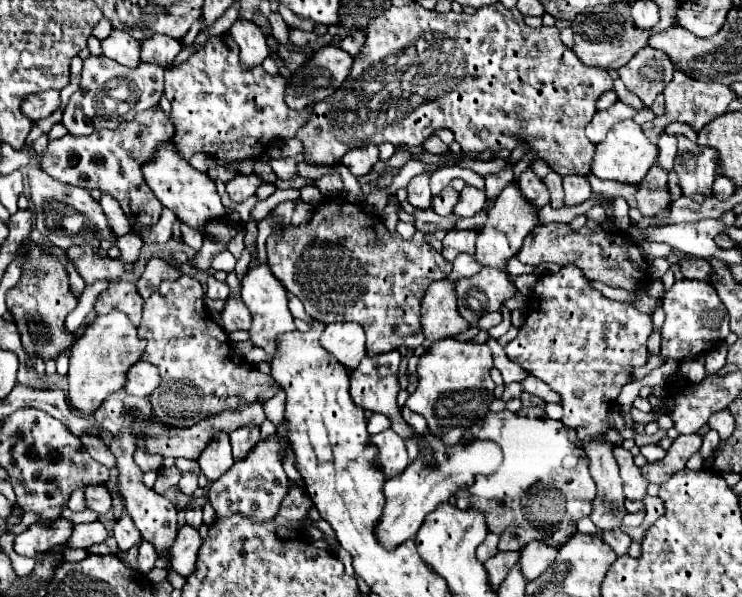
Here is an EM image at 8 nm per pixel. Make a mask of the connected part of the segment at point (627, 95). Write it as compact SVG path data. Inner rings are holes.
M620 79L614 81L612 90L617 94L619 100L633 106L636 110L641 110L645 107L643 102L634 93L628 90Z

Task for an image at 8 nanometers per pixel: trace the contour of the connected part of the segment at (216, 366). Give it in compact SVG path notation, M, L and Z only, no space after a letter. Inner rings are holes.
M181 276L175 282L163 282L143 304L139 336L147 340L147 348L141 360L155 364L161 372L161 384L149 398L155 418L171 426L191 426L227 406L235 406L239 398L265 402L279 390L271 376L261 374L233 354L227 332L211 320L203 298L199 280Z

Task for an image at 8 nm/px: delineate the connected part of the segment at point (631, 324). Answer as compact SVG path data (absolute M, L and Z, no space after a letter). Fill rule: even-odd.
M565 264L555 274L541 276L533 288L533 298L527 306L525 324L519 328L517 338L505 346L509 360L519 364L527 374L543 380L563 398L563 424L577 430L579 440L591 440L591 436L603 436L603 440L621 444L623 438L607 424L607 410L617 400L623 384L629 382L629 370L647 362L647 338L653 332L649 314L639 314L631 304L621 304L605 298L595 290L575 264Z

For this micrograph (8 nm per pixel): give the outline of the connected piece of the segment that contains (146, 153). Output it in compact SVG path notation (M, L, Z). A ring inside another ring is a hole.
M161 106L149 108L145 112L139 112L131 122L121 122L115 130L99 130L91 136L75 138L71 134L49 142L47 152L43 158L39 158L41 168L55 180L63 184L73 184L81 188L99 188L109 192L123 208L127 218L131 220L131 226L135 230L143 226L157 224L163 206L159 200L155 200L155 194L151 188L147 188L141 164L151 158L151 152L155 152L155 144L173 138L173 124L169 122L167 114Z

